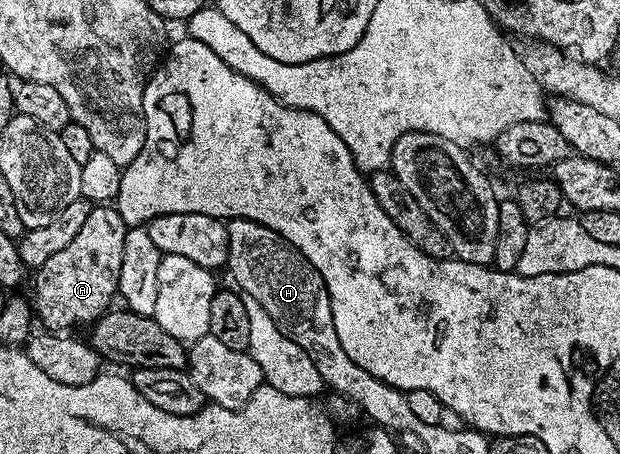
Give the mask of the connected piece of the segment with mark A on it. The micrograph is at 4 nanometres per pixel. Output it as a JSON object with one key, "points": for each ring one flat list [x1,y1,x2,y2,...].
{"points":[[98,206,84,218,84,226,52,258,34,273,32,308,42,319,41,327,55,334,78,330,81,324,93,325,111,307,118,296,120,262,124,262,124,238,127,224,120,218,117,207]]}

